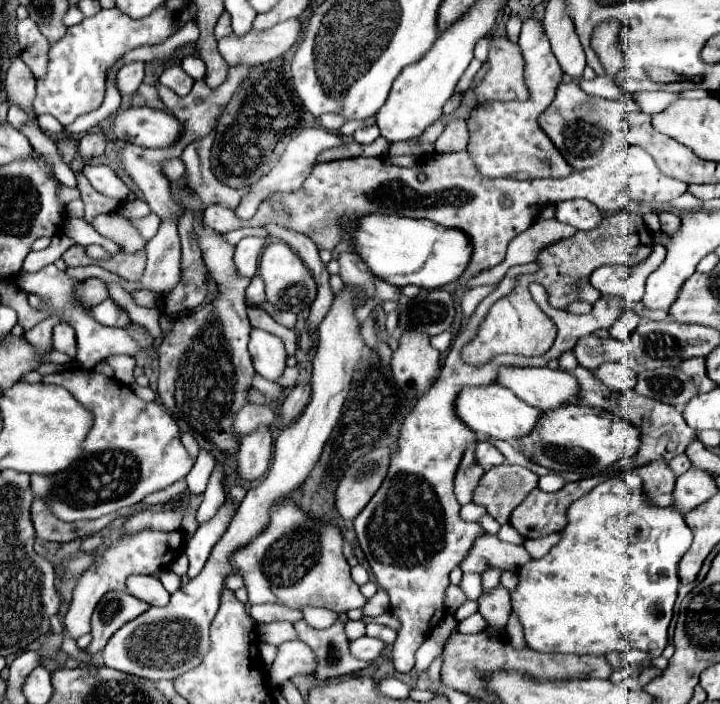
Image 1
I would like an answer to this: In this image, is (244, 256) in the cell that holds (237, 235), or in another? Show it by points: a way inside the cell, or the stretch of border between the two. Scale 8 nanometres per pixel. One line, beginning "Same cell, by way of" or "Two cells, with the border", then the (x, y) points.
Two cells, with the border (235, 248), (243, 238), (249, 236), (258, 236), (268, 240)

